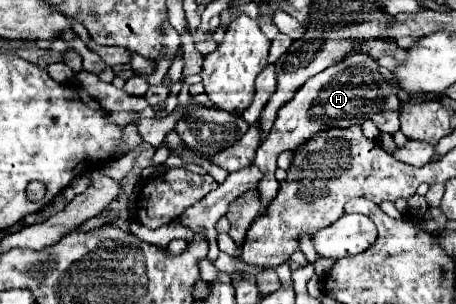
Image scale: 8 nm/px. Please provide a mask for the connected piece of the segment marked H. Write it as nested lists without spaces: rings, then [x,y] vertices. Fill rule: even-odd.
[[[352,52],[348,56],[348,62],[334,64],[320,74],[306,80],[306,84],[294,94],[290,102],[286,102],[280,108],[280,114],[268,134],[268,138],[258,148],[254,164],[264,170],[264,182],[260,182],[258,192],[262,198],[262,210],[268,208],[270,200],[278,194],[278,182],[274,178],[276,170],[276,158],[284,150],[296,150],[300,144],[312,140],[322,130],[330,128],[348,128],[352,124],[360,126],[362,120],[370,118],[376,110],[396,110],[400,106],[400,100],[396,96],[396,88],[392,84],[382,82],[382,74],[378,72],[378,62],[370,54],[358,54]]]

